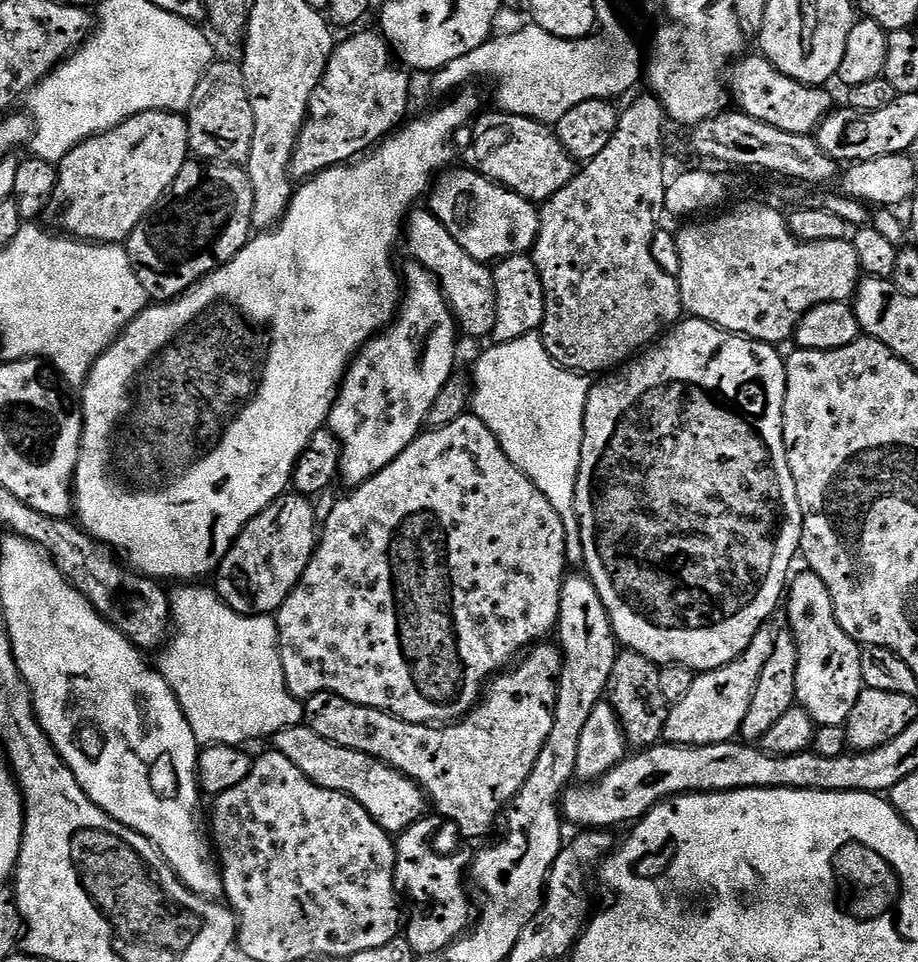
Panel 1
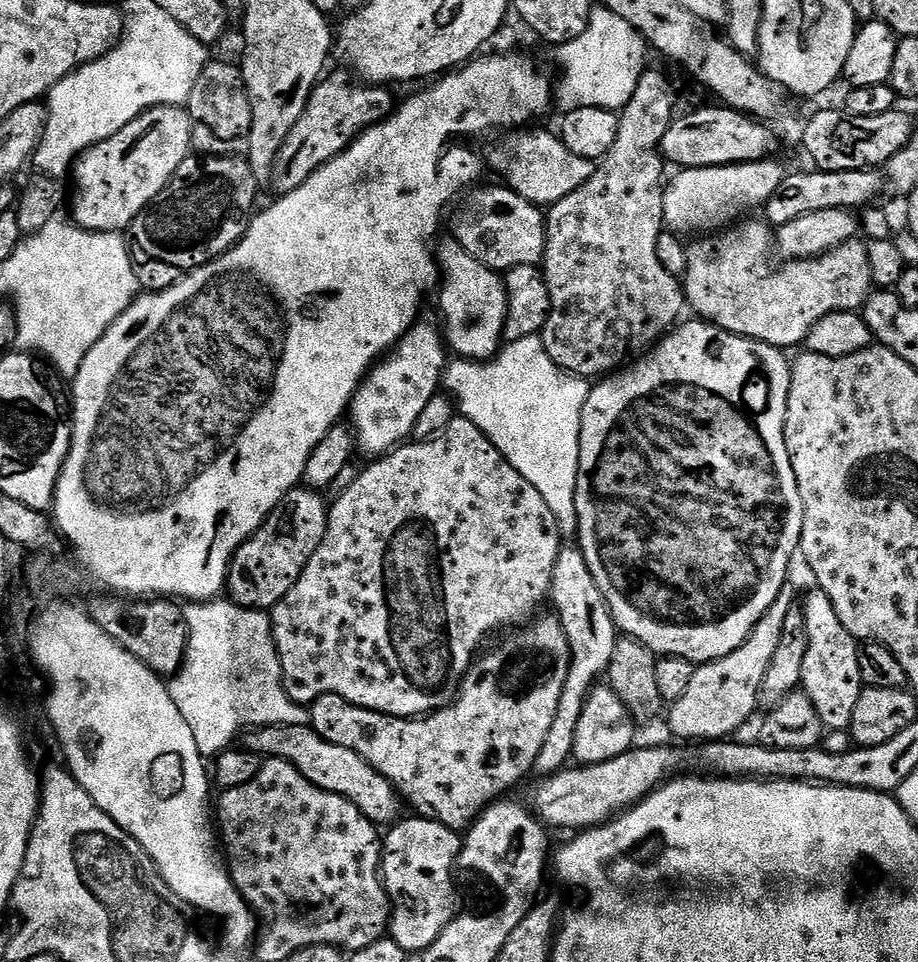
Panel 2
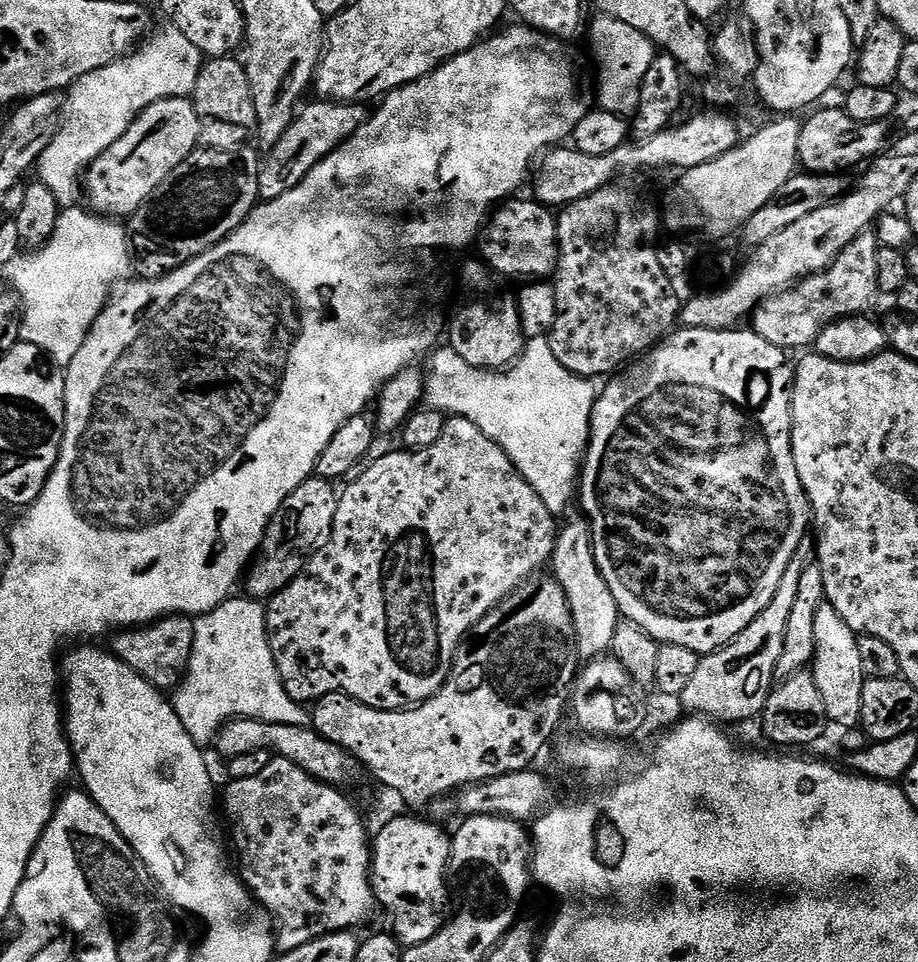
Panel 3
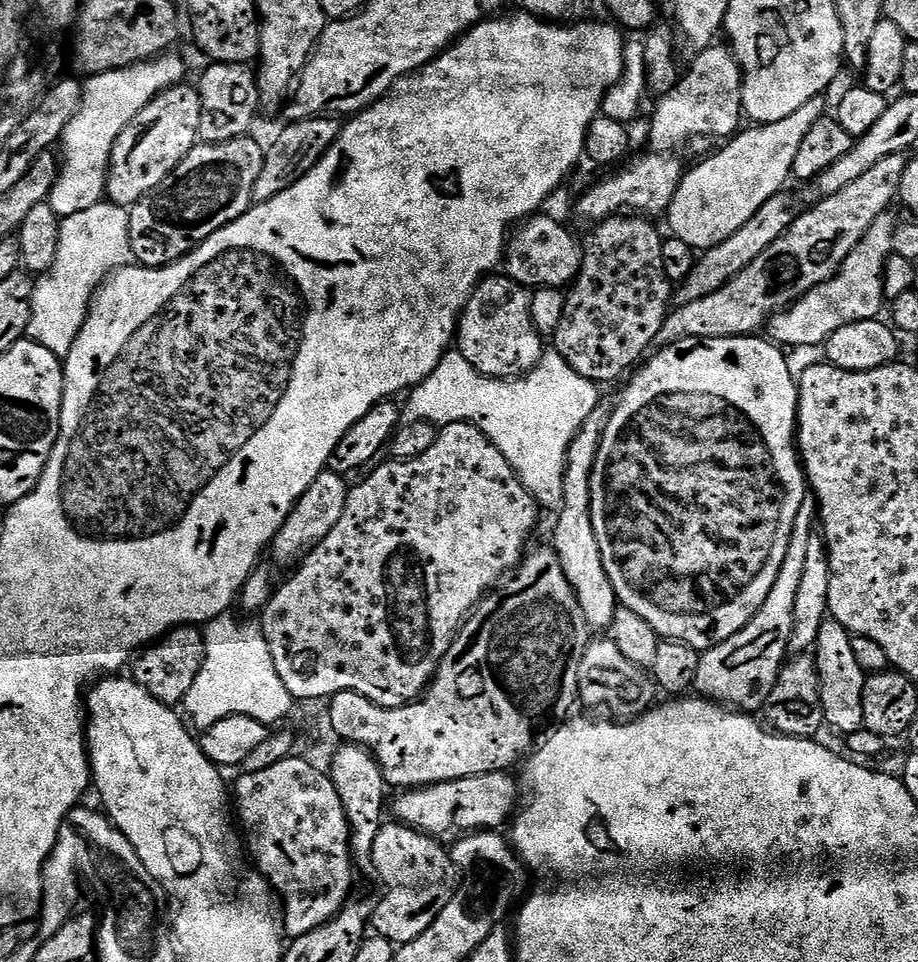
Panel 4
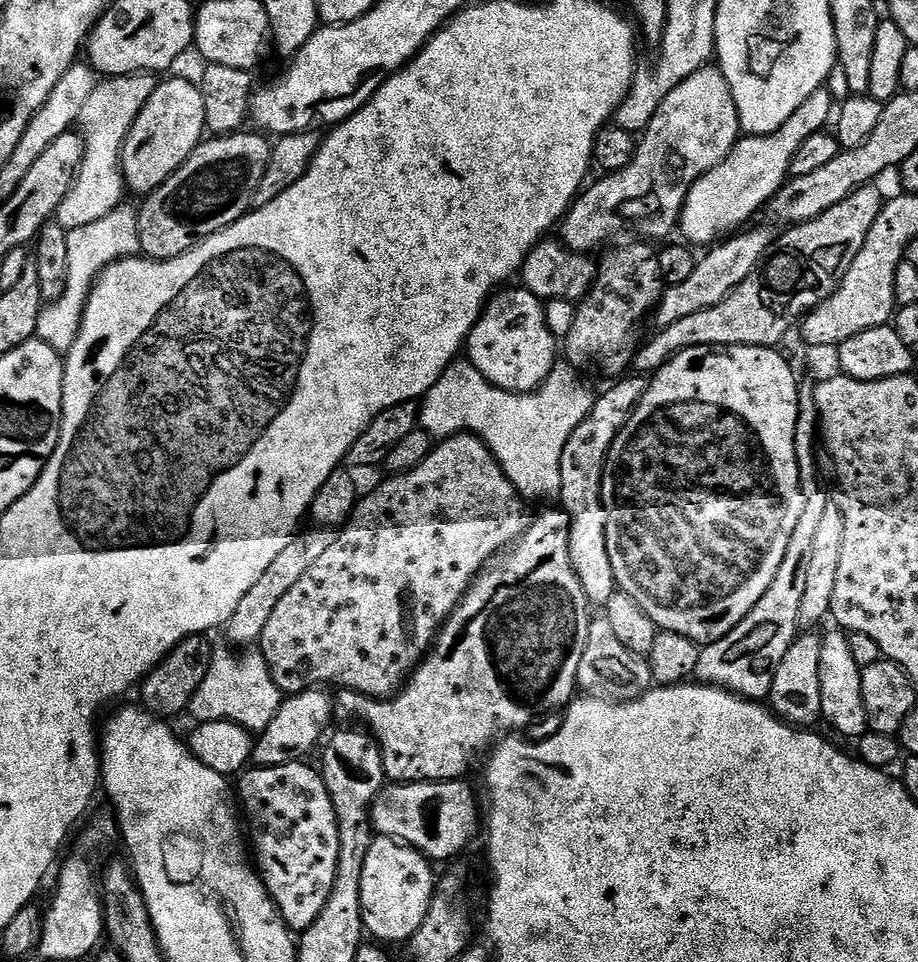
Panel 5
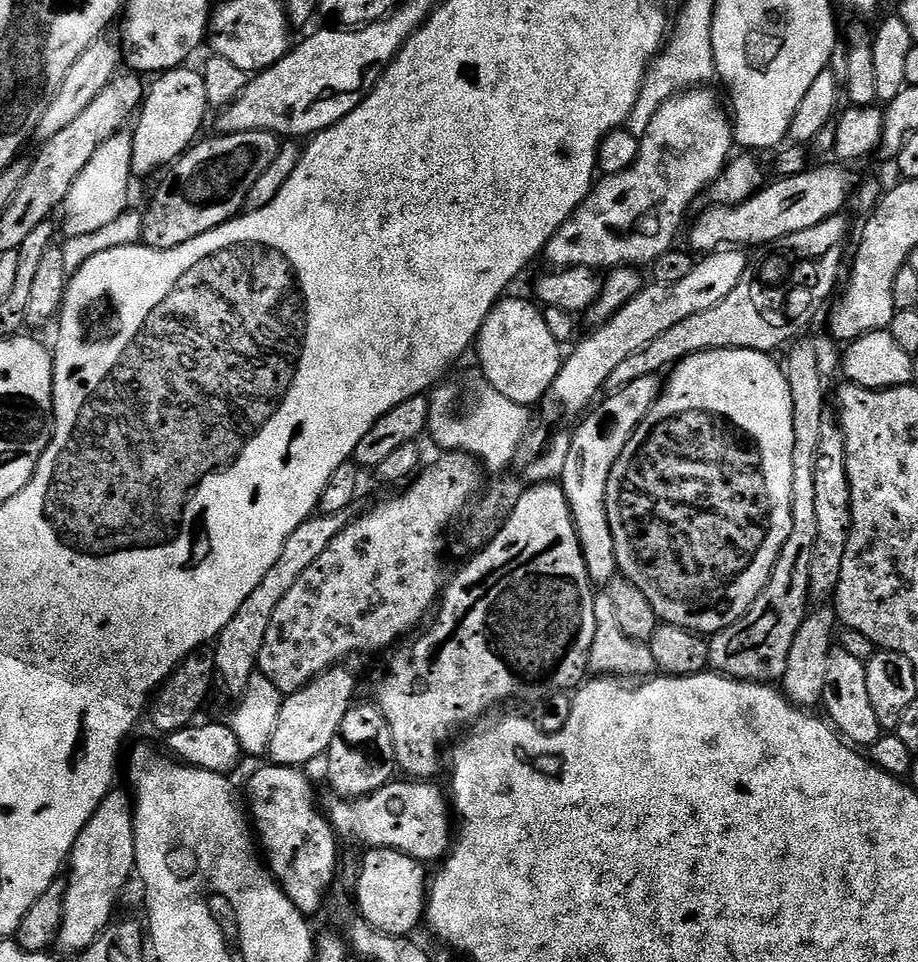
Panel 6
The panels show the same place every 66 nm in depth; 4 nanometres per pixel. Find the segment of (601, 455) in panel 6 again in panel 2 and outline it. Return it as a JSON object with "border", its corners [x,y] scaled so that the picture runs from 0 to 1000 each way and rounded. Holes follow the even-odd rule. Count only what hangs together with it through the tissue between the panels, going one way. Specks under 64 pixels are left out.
{"border":[[[611,569],[610,579],[603,588],[599,624],[600,627],[606,627],[605,635],[617,655],[623,683],[621,696],[617,701],[617,713],[612,713],[612,726],[608,729],[608,742],[603,742],[599,763],[595,763],[590,780],[586,780],[583,801],[588,805],[609,802],[624,789],[625,759],[630,759],[630,746],[634,746],[634,734],[655,704],[661,700],[664,684],[669,684],[669,672],[673,664],[673,654],[662,632],[659,612],[631,569]]]}

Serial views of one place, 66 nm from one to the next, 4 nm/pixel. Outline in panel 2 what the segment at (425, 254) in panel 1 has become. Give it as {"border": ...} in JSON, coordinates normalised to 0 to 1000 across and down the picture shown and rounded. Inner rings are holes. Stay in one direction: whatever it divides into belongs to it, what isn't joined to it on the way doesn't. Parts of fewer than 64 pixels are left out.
{"border":[[[497,248],[481,249],[474,255],[473,266],[475,262],[479,291],[484,294],[479,299],[479,324],[484,327],[481,344],[487,361],[493,367],[497,365],[498,371],[507,374],[535,374],[547,361],[553,330],[549,288],[534,277],[525,277],[525,272],[516,268],[516,264],[508,264],[508,260]]]}

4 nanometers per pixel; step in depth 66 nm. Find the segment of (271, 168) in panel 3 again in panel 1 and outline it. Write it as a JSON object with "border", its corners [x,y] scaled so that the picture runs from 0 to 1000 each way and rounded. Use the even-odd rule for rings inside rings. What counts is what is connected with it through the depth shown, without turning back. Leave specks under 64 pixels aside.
{"border":[[[413,32],[391,33],[363,49],[355,73],[340,96],[336,122],[317,162],[315,182],[324,188],[334,188],[356,175],[395,163],[437,132],[446,120],[446,76],[429,65],[423,44]]]}

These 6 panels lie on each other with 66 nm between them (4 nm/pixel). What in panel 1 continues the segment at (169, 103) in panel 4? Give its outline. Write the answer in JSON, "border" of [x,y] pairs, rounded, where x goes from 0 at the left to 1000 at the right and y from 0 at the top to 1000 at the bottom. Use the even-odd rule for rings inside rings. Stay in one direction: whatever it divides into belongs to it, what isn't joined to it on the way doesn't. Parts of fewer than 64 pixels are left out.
{"border":[[[167,115],[150,117],[124,131],[118,137],[82,151],[63,170],[63,186],[57,203],[56,219],[73,244],[102,254],[131,254],[155,231],[155,227],[170,213],[172,206],[194,185],[194,177],[207,164],[205,157],[205,127],[190,116]]]}

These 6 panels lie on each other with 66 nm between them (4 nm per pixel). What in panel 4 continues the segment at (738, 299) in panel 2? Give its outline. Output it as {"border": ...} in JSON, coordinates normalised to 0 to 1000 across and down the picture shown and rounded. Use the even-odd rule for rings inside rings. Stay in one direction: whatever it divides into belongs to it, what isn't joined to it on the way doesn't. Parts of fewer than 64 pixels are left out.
{"border":[[[965,219],[958,225],[952,235],[943,239],[939,252],[926,260],[922,272],[917,272],[917,277],[903,291],[887,297],[887,301],[853,324],[846,324],[834,338],[836,352],[855,363],[892,363],[904,351],[904,347],[908,347],[908,343],[917,343],[917,339],[926,339],[926,335],[955,332],[960,327],[959,323],[965,320],[963,278],[973,263],[972,248],[978,236],[978,229],[972,223],[971,219]]]}

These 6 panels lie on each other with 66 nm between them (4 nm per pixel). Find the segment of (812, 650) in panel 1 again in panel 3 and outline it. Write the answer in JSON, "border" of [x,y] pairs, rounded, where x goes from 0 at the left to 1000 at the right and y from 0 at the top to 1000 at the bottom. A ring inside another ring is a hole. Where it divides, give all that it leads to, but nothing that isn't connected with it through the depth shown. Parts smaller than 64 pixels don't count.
{"border":[[[894,628],[887,642],[887,672],[882,698],[891,717],[895,721],[895,734],[912,758],[931,757],[939,742],[939,713],[942,709],[939,688],[935,684],[934,658],[906,633],[905,628]]]}

